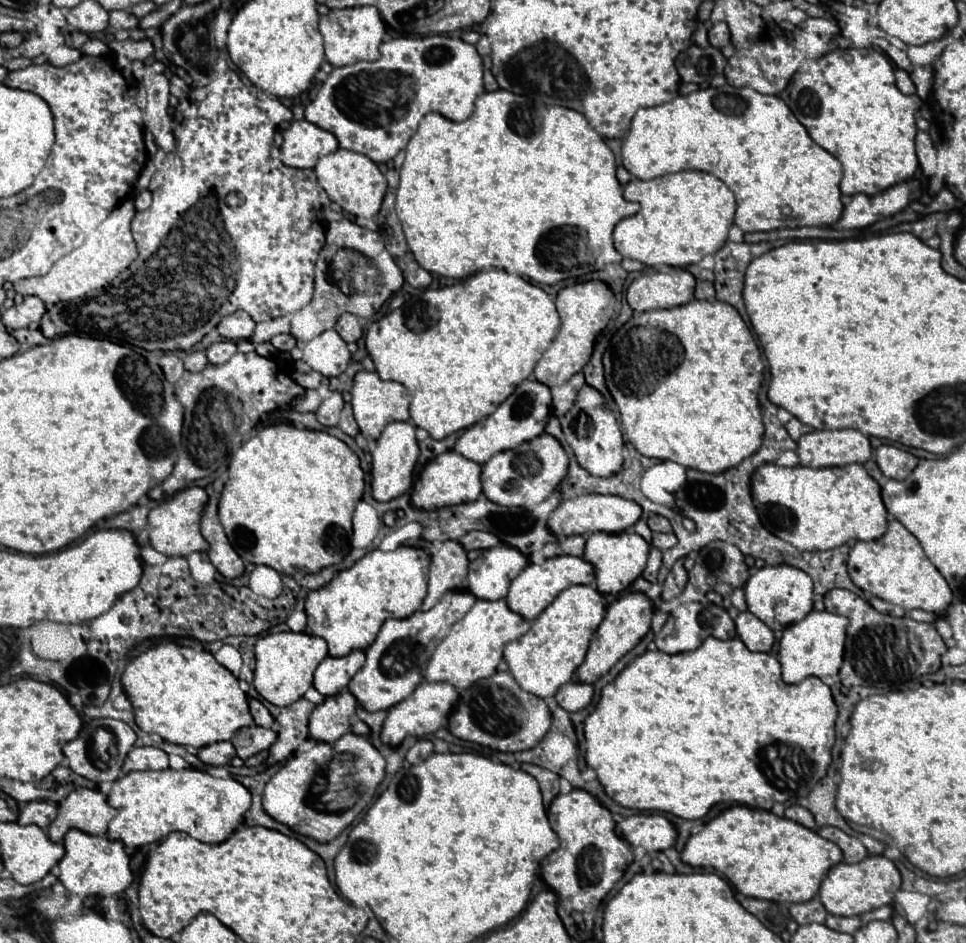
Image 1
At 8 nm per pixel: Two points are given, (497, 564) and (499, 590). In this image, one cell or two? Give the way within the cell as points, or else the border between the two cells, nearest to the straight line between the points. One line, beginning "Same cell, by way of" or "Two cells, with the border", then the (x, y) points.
Same cell, by way of (498, 577)

